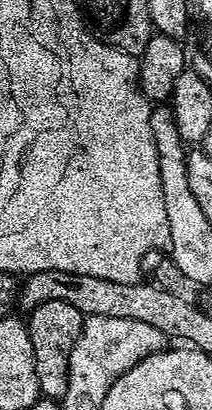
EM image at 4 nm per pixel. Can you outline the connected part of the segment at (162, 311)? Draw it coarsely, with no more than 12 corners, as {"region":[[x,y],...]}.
{"region":[[36,269],[18,287],[24,309],[70,301],[85,317],[188,331],[189,296],[152,283]]}

